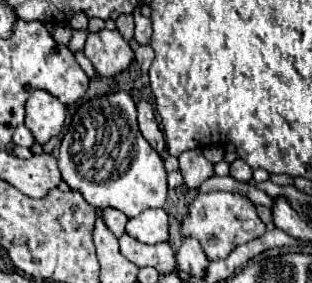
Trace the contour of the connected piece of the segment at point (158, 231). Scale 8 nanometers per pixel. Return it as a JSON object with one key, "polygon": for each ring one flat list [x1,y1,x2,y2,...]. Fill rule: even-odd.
{"polygon":[[148,209,138,217,128,219,126,233,142,243,162,243,168,241,168,215,164,209]]}

